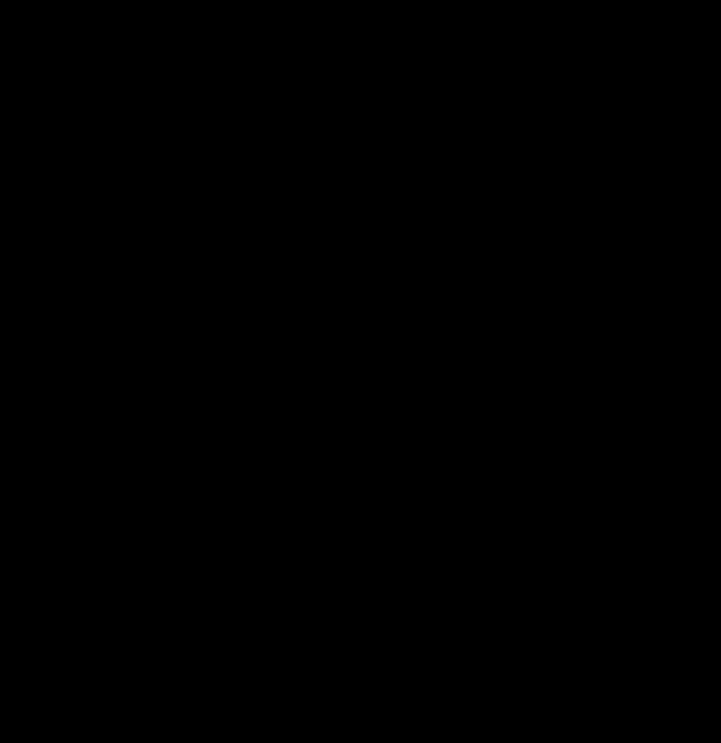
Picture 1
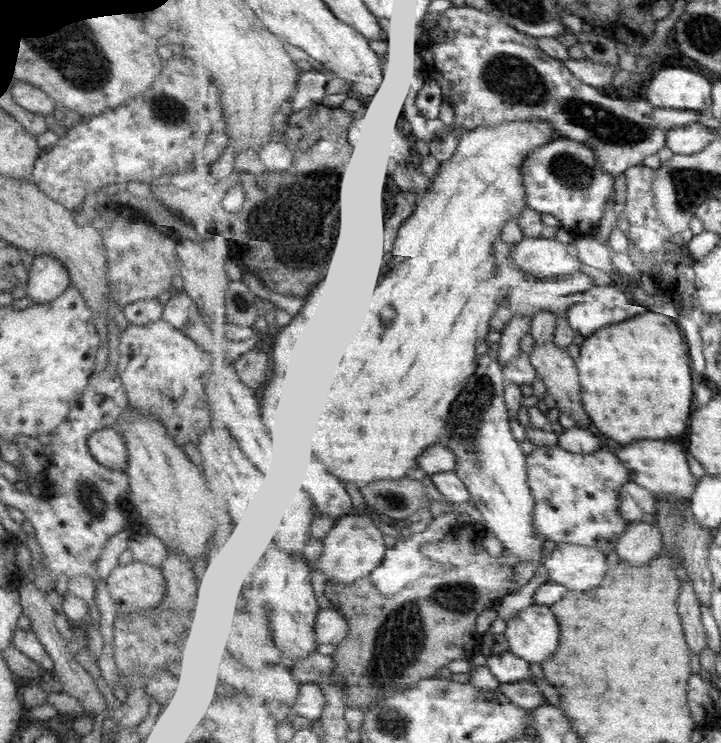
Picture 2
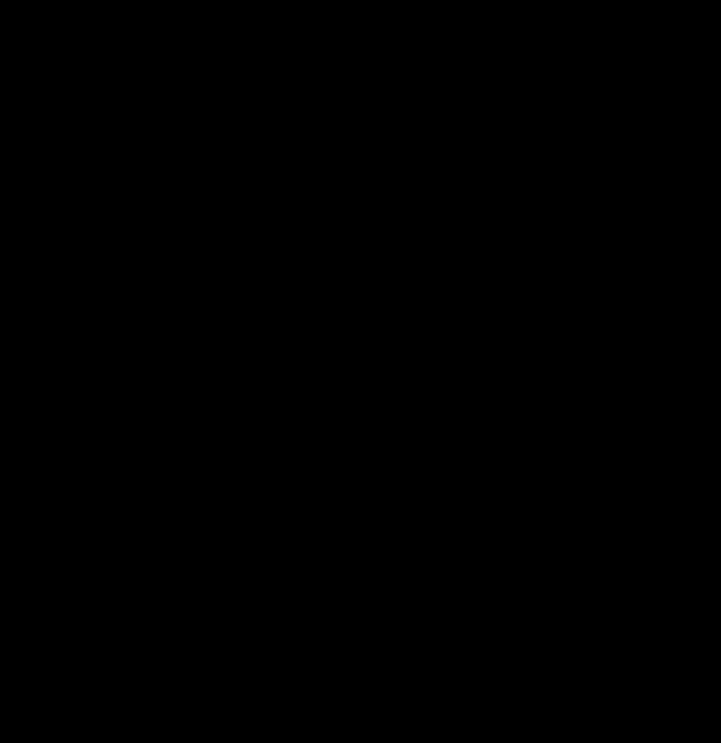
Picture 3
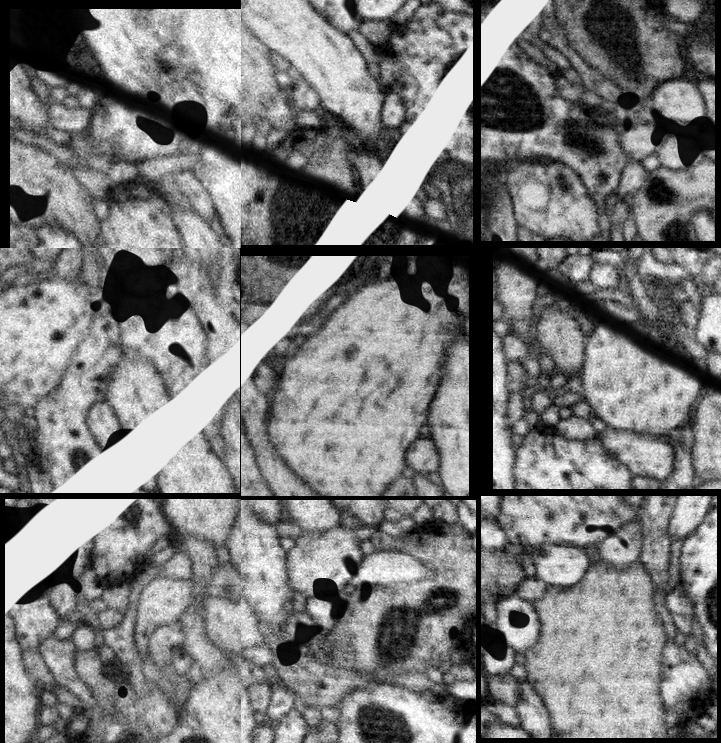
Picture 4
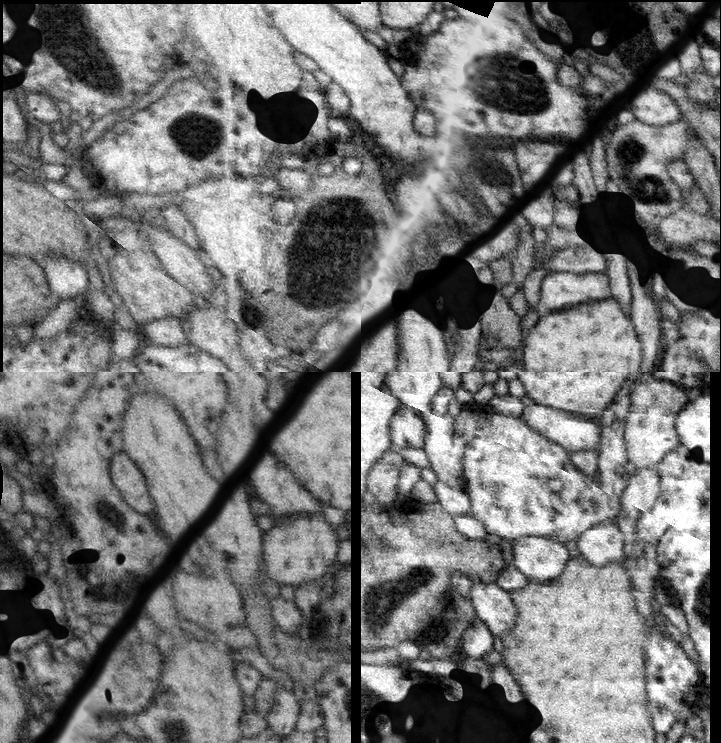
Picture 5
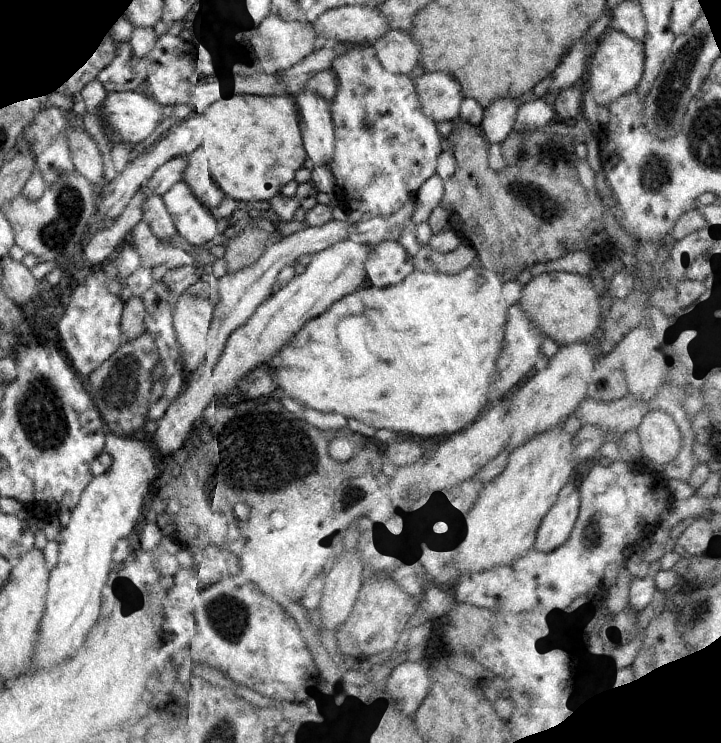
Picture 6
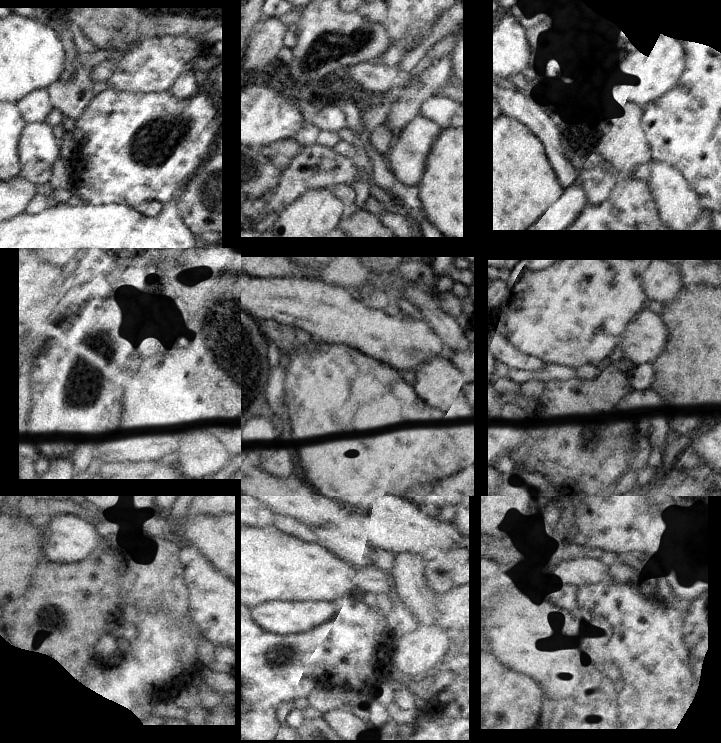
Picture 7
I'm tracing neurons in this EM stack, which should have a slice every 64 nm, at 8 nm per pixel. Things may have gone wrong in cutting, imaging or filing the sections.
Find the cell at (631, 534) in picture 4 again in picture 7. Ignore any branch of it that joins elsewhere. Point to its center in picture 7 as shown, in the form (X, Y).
(663, 280)

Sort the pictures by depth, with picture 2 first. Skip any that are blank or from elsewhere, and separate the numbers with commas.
2, 4, 5, 6, 7

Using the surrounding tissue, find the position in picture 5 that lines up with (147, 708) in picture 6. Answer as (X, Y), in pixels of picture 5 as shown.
(184, 36)

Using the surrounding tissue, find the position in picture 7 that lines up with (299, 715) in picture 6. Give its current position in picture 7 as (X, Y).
(24, 459)

